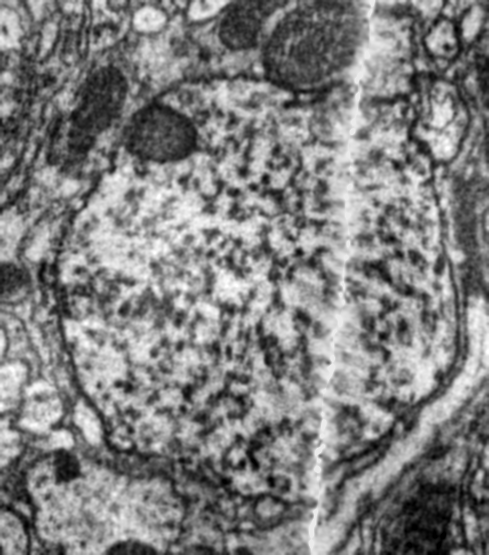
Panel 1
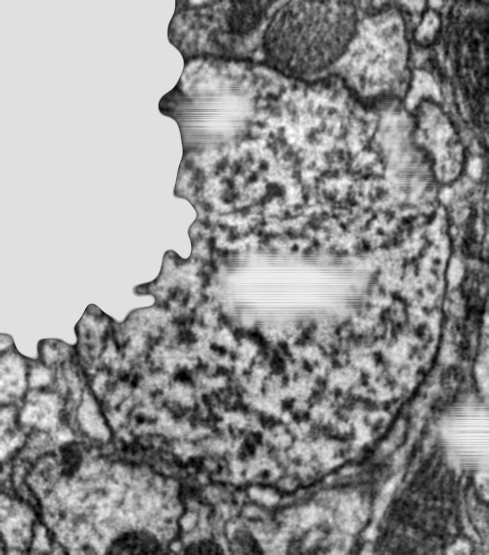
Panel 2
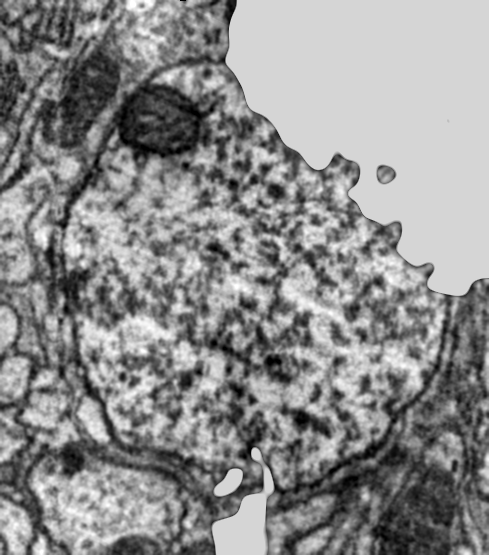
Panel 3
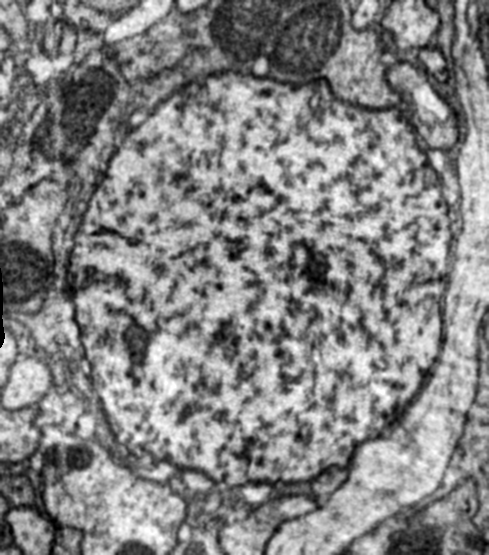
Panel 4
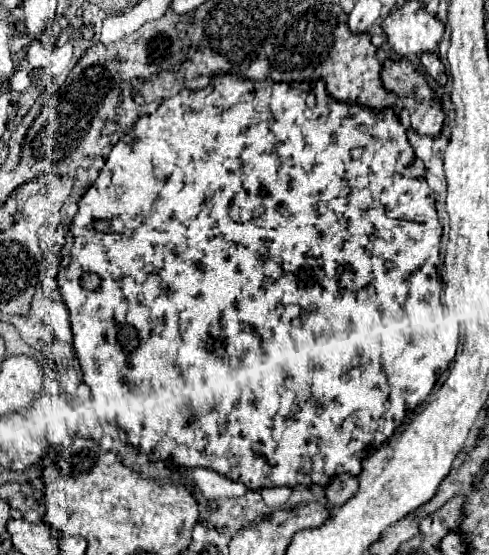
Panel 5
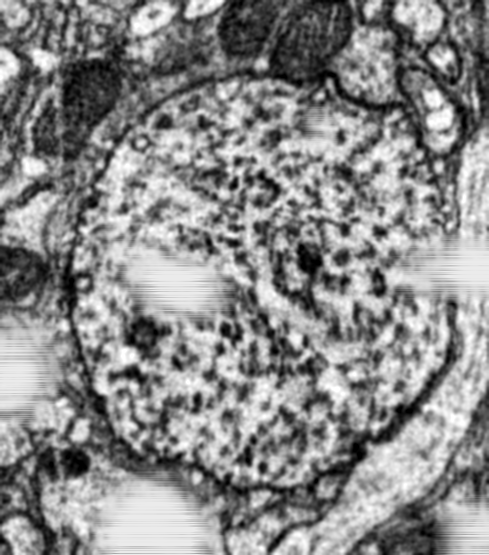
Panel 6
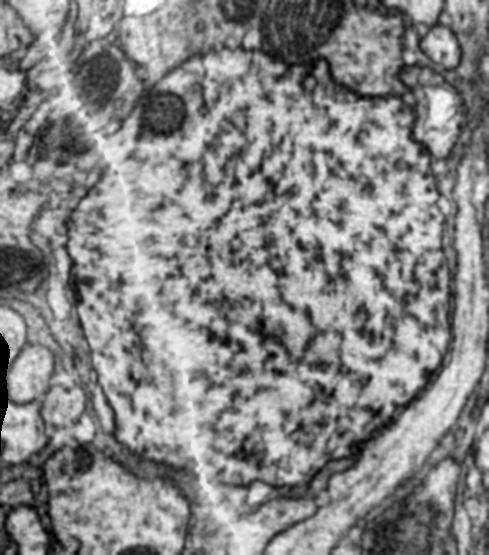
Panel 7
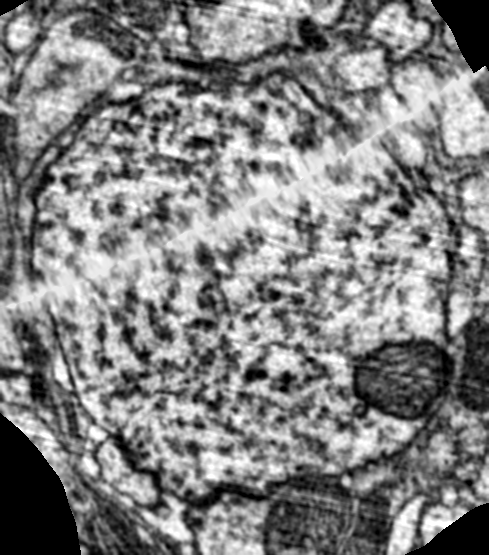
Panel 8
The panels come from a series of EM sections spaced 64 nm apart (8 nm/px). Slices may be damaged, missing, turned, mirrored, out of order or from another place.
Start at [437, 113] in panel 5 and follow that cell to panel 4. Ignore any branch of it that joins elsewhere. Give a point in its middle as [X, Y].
[441, 138]

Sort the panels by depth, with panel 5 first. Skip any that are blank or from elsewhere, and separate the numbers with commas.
5, 4, 6, 7, 1, 3, 2, 8

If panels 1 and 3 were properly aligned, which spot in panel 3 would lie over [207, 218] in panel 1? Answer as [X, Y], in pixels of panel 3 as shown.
[207, 212]

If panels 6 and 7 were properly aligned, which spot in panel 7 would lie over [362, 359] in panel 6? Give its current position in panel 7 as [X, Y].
[364, 359]

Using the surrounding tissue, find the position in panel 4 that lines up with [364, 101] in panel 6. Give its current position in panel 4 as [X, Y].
[359, 104]

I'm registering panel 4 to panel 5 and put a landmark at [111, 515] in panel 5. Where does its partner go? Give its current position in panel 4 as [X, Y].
[107, 511]

